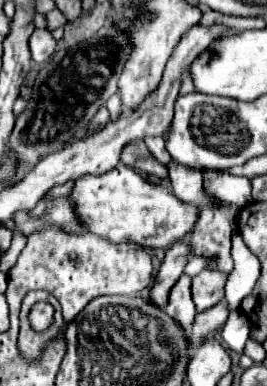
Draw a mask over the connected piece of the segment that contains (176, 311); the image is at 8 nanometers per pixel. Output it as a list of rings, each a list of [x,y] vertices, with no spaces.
[[[182,276],[174,288],[170,290],[170,302],[166,306],[166,314],[174,318],[182,330],[190,330],[196,318],[196,308],[190,296],[190,278]]]

